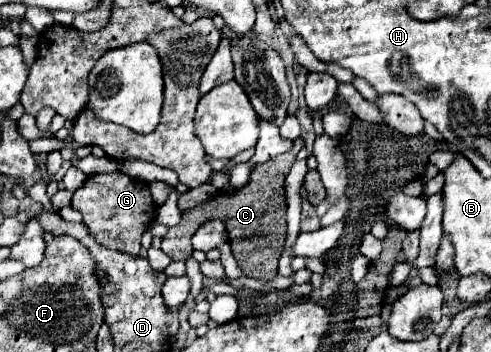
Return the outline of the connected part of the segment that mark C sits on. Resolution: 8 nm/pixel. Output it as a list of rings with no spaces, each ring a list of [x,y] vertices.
[[[303,139],[295,141],[295,147],[283,155],[277,155],[273,159],[269,159],[263,165],[257,165],[251,171],[251,181],[249,185],[245,185],[243,189],[237,189],[235,193],[217,193],[213,199],[209,199],[207,203],[199,203],[197,207],[189,209],[187,213],[183,213],[181,223],[171,227],[167,231],[167,235],[163,237],[163,245],[161,249],[173,259],[185,259],[187,257],[187,243],[191,241],[193,233],[211,219],[221,219],[227,227],[229,233],[229,243],[231,243],[231,251],[233,257],[237,259],[239,267],[243,273],[249,273],[249,269],[255,269],[255,261],[259,261],[259,281],[269,281],[277,275],[277,261],[279,255],[283,251],[283,243],[285,243],[285,211],[287,211],[287,203],[285,203],[285,177],[291,169],[291,165],[295,163],[297,151],[303,147]]]

